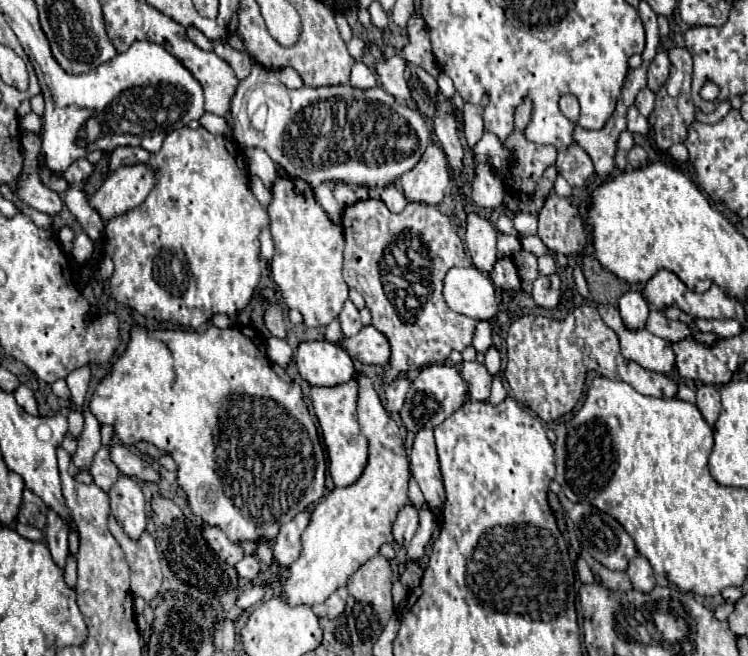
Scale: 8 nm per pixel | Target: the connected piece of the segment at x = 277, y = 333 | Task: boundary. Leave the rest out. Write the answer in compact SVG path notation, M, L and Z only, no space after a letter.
M270 305L266 315L264 315L264 321L266 321L266 327L270 331L270 335L274 337L280 337L284 339L286 337L286 325L284 325L284 311L280 305Z

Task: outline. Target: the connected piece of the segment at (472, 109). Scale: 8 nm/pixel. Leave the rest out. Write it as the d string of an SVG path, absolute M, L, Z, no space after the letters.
M464 103L462 111L464 111L464 137L466 137L466 147L474 149L474 145L480 141L482 133L484 133L484 119L482 119L482 109L484 103L480 105L472 105L472 103Z

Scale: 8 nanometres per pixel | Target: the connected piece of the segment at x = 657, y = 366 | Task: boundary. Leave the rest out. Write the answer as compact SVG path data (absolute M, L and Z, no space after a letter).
M600 304L597 310L600 311L604 323L618 333L620 351L626 359L636 361L644 369L656 373L670 373L674 369L676 355L672 351L670 341L664 341L662 337L656 337L646 329L628 329L618 309L612 305Z

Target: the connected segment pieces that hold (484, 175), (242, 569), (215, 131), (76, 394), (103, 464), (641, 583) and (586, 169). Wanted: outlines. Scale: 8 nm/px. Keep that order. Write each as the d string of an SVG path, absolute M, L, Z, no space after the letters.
M478 163L472 179L472 203L482 209L502 207L504 189L490 163Z
M244 555L244 559L236 565L236 571L238 571L238 575L240 575L242 579L252 581L252 579L256 579L258 573L260 573L260 563L258 563L258 559L256 559L254 555Z
M204 113L204 117L200 117L200 125L206 127L212 135L232 137L232 125L224 117L218 117L218 115L212 115L212 113Z
M84 365L80 369L74 369L66 377L66 383L70 387L72 401L76 403L76 407L82 407L84 405L84 395L86 395L86 389L88 389L88 381L90 381L90 367L88 365Z
M104 425L102 427L102 447L100 447L100 451L94 455L94 459L92 459L92 463L90 463L90 467L88 467L88 473L92 475L92 479L94 479L94 483L102 489L102 491L110 491L110 487L118 481L118 477L120 477L120 471L118 471L118 467L112 463L112 459L110 459L110 437L112 437L112 427L108 427L108 425Z
M636 555L630 563L628 563L628 569L626 569L632 585L636 591L652 591L654 589L654 571L648 563L646 557L642 555Z
M578 143L558 153L556 169L572 187L582 187L586 179L594 173L592 159L588 157L588 153L584 153L584 149L580 149Z

